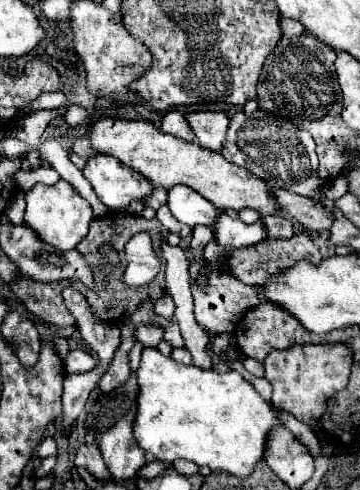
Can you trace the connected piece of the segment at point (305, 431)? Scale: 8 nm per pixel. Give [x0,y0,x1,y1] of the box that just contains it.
[280,412,321,458]

